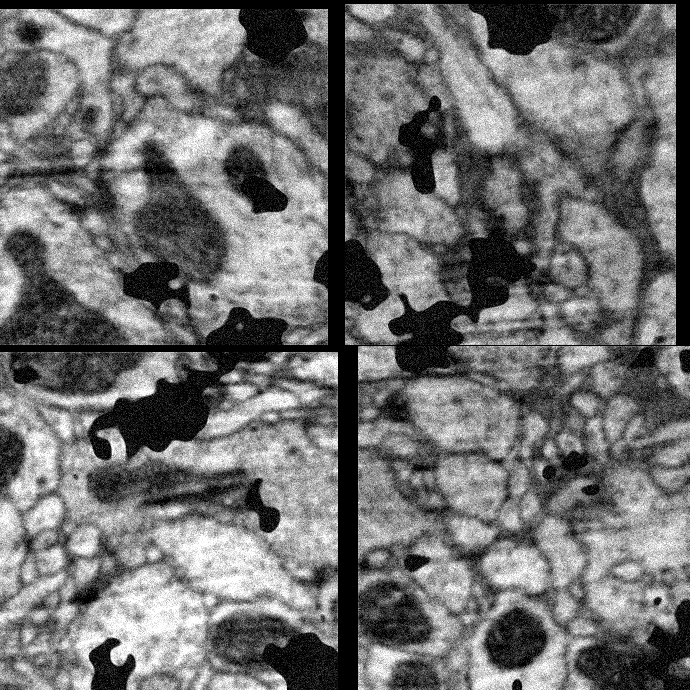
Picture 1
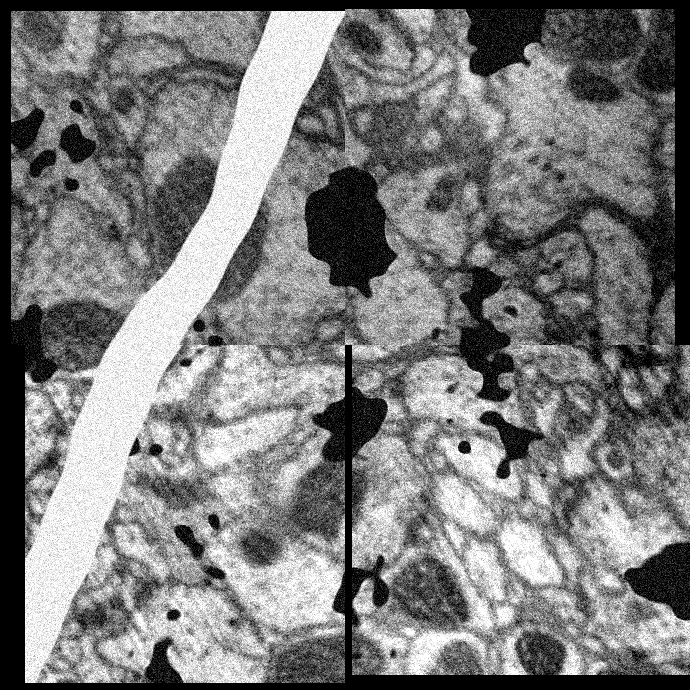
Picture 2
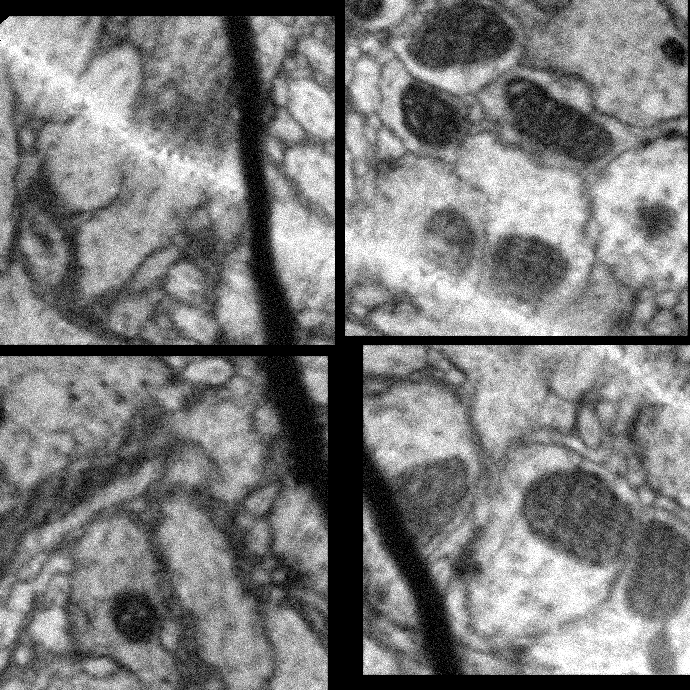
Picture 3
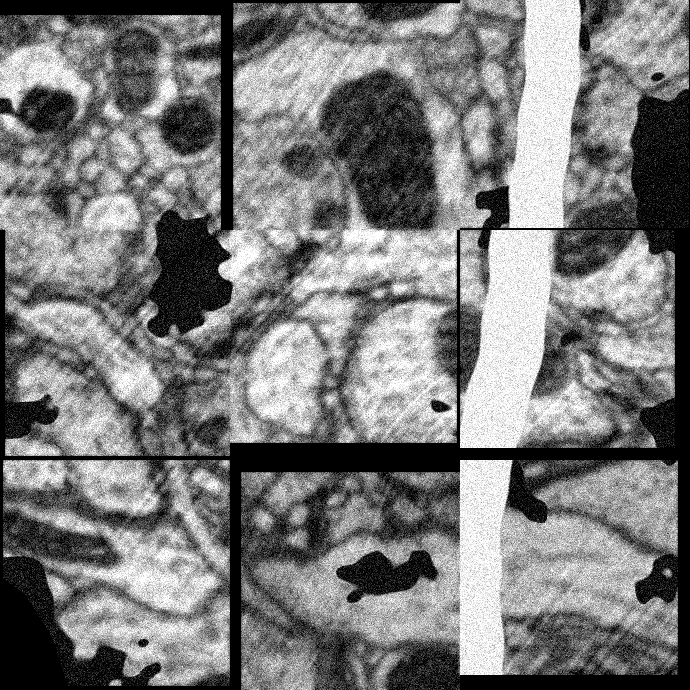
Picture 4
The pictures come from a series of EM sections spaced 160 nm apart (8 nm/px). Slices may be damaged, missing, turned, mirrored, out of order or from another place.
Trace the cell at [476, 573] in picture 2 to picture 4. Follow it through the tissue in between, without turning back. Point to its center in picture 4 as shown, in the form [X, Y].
[126, 156]

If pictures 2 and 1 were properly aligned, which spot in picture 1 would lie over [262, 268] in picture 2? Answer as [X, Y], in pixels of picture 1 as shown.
[229, 290]

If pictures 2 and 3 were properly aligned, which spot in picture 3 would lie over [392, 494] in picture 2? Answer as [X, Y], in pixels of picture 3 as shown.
[404, 198]

